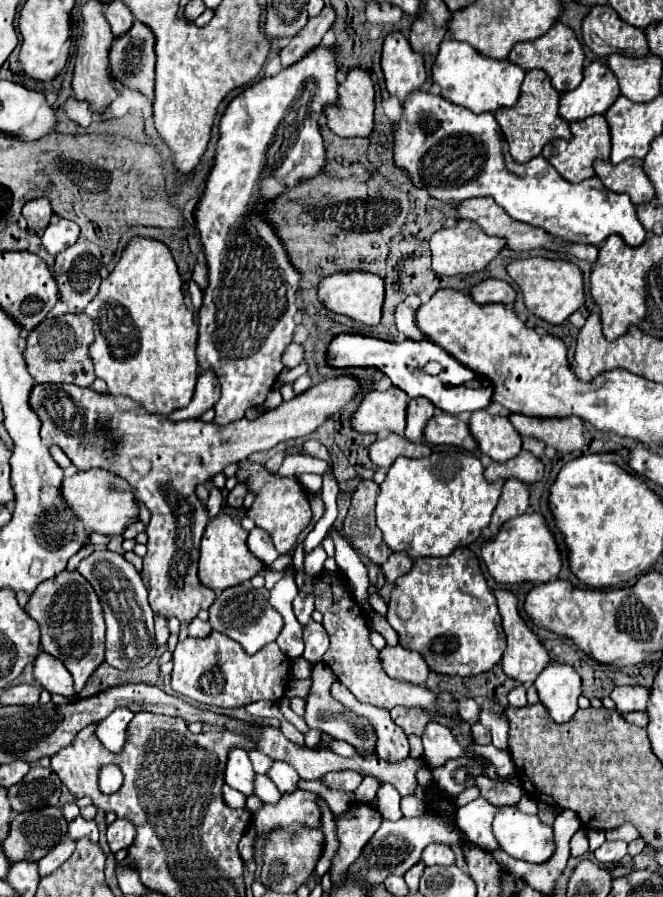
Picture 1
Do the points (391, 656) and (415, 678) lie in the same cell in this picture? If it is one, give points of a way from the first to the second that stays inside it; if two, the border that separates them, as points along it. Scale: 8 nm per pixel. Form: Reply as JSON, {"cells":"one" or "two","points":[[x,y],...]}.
{"cells":"one","points":[[401,668]]}

